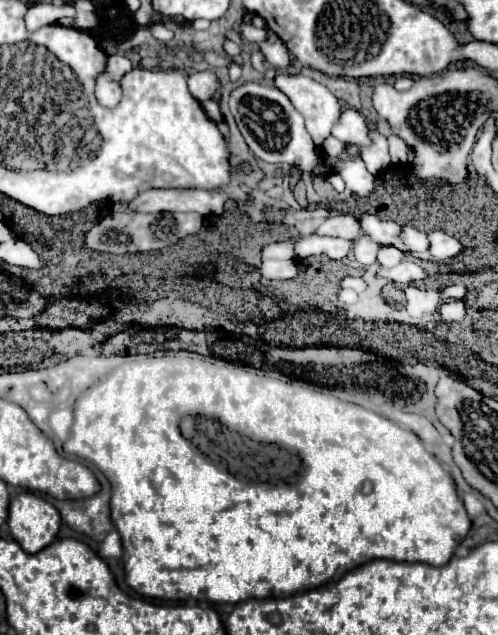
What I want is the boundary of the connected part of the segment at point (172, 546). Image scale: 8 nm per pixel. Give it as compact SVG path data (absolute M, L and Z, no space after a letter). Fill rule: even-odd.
M199 356L143 358L139 362L127 362L115 368L105 380L101 380L99 384L95 384L83 396L77 398L71 436L63 444L63 450L79 458L91 460L109 478L113 486L111 518L123 540L123 564L125 564L127 584L141 596L151 596L161 600L195 598L195 600L237 604L249 598L257 598L257 600L289 598L291 594L313 590L325 586L327 582L339 582L339 578L343 578L347 570L353 570L355 566L363 566L363 562L371 562L375 558L445 566L453 558L461 540L471 530L471 520L461 496L455 490L453 476L441 466L441 462L431 452L425 450L421 438L415 432L391 422L389 418L377 412L371 412L351 402L343 402L335 396L319 394L315 390L303 390L303 386L295 386L291 382L279 382L275 378L243 370L243 366L235 366L227 362L223 366L217 366ZM187 416L195 418L193 422L195 434L189 438L183 434L181 428L181 420ZM273 446L277 448L277 454L265 456L263 450L273 450Z

